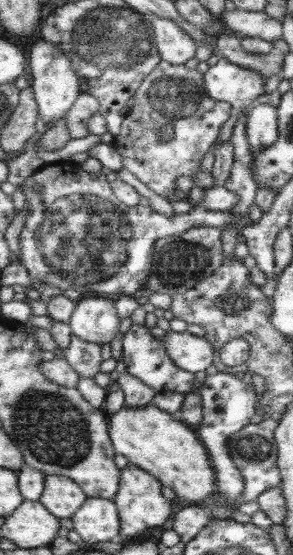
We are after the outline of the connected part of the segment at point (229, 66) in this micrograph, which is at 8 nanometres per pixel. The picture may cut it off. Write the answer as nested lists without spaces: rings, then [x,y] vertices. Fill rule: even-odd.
[[[219,59],[215,65],[203,73],[203,91],[215,101],[225,101],[230,105],[230,116],[220,127],[220,137],[215,144],[222,144],[230,139],[233,126],[240,111],[256,103],[263,92],[264,78],[255,71],[243,69],[239,65]]]

